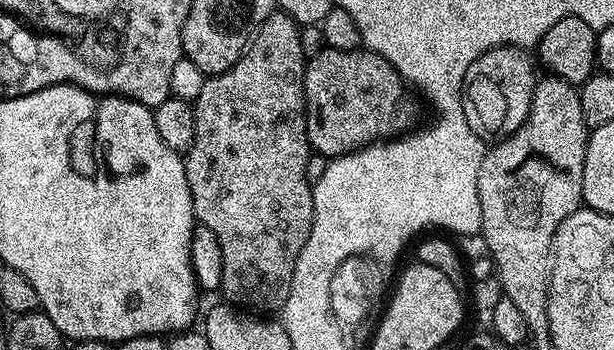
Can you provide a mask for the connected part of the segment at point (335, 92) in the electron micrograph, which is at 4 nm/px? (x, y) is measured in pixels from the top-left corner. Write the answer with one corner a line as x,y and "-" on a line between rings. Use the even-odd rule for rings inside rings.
324,47
306,61
303,70
307,141
318,155
334,158
406,133
415,120
415,104
406,91
397,69
376,52

